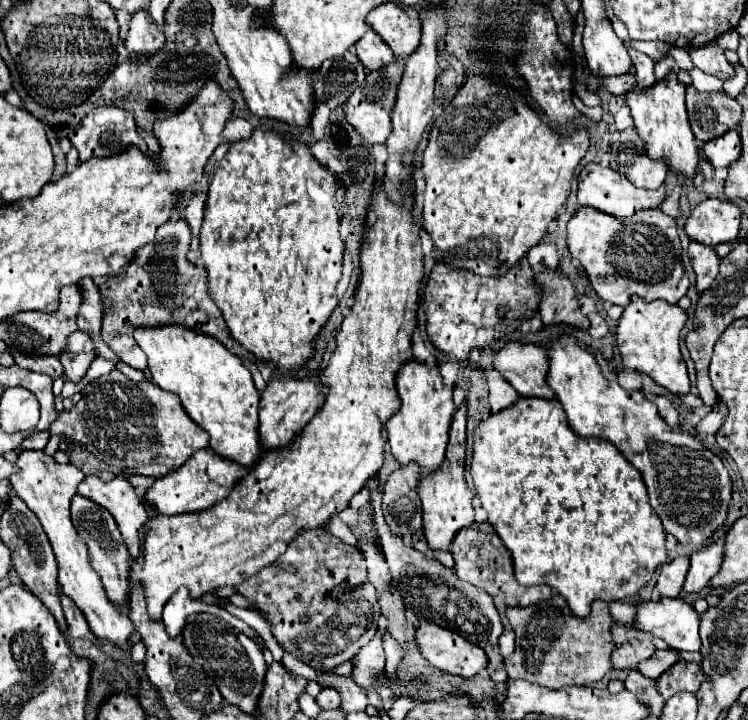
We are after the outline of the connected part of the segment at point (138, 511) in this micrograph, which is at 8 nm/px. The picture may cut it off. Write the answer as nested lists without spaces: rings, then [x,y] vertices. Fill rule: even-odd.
[[[88,474],[78,486],[78,494],[104,506],[116,518],[122,538],[128,544],[132,558],[136,558],[140,550],[138,532],[148,522],[148,512],[144,510],[142,498],[134,492],[132,484],[122,476],[102,482],[98,476]]]

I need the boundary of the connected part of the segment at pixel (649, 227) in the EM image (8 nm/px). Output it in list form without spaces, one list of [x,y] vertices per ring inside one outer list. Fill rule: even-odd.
[[[578,208],[568,222],[568,248],[572,258],[588,272],[594,290],[604,302],[624,308],[630,296],[638,294],[648,302],[666,300],[678,304],[688,292],[690,280],[684,278],[682,264],[666,258],[666,250],[682,250],[676,220],[660,210],[640,210],[626,220],[618,220],[600,210]]]

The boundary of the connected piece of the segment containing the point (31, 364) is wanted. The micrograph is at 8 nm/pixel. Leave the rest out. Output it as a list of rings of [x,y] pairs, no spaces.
[[[14,354],[14,360],[20,368],[32,370],[32,372],[42,372],[48,374],[52,380],[58,380],[64,376],[64,368],[60,366],[60,358],[58,356],[26,356],[26,354]]]

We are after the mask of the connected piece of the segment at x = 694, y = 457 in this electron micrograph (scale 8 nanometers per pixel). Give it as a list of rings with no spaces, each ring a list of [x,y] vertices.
[[[570,334],[560,336],[556,342],[550,342],[546,350],[548,358],[548,376],[546,382],[558,396],[560,404],[564,406],[568,424],[576,434],[580,436],[594,436],[604,438],[618,446],[618,450],[632,462],[646,482],[648,494],[650,494],[650,506],[660,516],[664,530],[674,534],[680,544],[694,544],[702,546],[726,520],[730,494],[732,494],[732,482],[728,476],[728,470],[724,468],[722,460],[702,446],[700,440],[696,440],[692,434],[688,434],[684,428],[674,430],[670,428],[658,414],[656,404],[650,402],[640,390],[624,390],[618,384],[616,372],[608,368],[608,362],[600,352],[594,352],[588,346],[580,346],[578,340]]]

